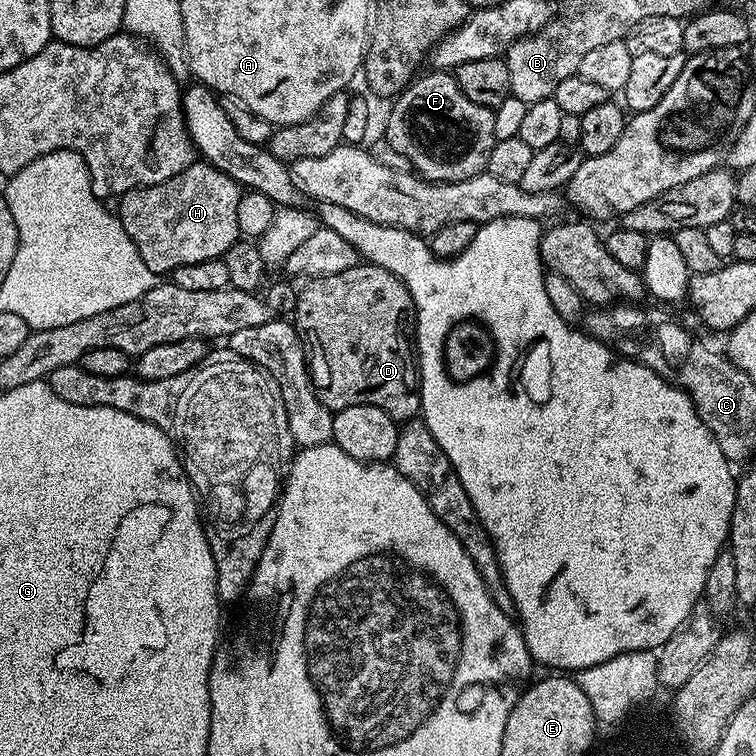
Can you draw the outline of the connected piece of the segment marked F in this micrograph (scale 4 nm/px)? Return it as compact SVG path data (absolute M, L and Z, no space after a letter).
M428 70L423 74L417 75L413 79L412 83L400 93L399 96L395 97L394 103L396 104L392 108L392 113L388 116L388 125L382 130L383 135L387 137L390 145L394 146L395 150L398 150L403 157L408 158L412 163L413 169L423 179L430 180L438 184L449 184L450 182L458 182L459 180L465 180L471 176L481 175L488 167L488 159L490 158L490 150L494 150L497 138L494 134L494 111L493 109L487 108L486 106L478 106L478 102L470 102L470 98L466 98L466 94L462 94L462 90L458 86L455 75L448 70Z

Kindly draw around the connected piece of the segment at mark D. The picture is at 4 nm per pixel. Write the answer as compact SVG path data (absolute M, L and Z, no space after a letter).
M358 262L354 267L342 270L338 274L329 276L318 276L307 281L305 288L299 289L300 297L296 303L294 313L294 323L296 331L300 333L308 353L308 370L312 374L312 385L318 394L318 398L327 408L331 408L333 413L342 411L346 406L358 406L359 404L369 404L378 406L390 414L398 422L412 420L421 415L420 411L420 385L418 383L418 360L414 355L414 340L410 335L410 321L414 316L412 307L412 295L410 290L405 286L403 280L399 280L393 272L380 268L376 264Z

